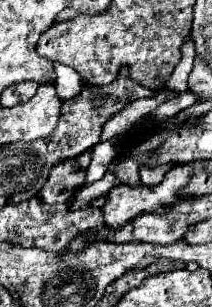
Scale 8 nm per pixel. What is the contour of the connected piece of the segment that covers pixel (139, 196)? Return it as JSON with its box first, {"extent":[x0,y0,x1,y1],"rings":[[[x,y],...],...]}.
{"extent":[101,165,191,229],"rings":[[[177,165],[173,169],[167,171],[165,179],[159,185],[139,185],[139,187],[127,187],[127,185],[117,185],[107,193],[107,203],[101,207],[101,211],[105,213],[107,219],[107,227],[111,229],[119,229],[123,225],[127,225],[131,219],[143,215],[143,213],[155,213],[155,215],[165,215],[175,203],[183,201],[181,193],[183,187],[187,187],[187,183],[191,181],[191,165]]]}

